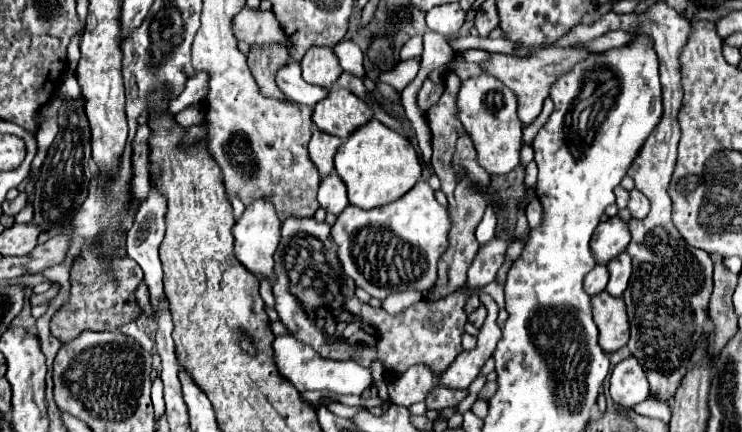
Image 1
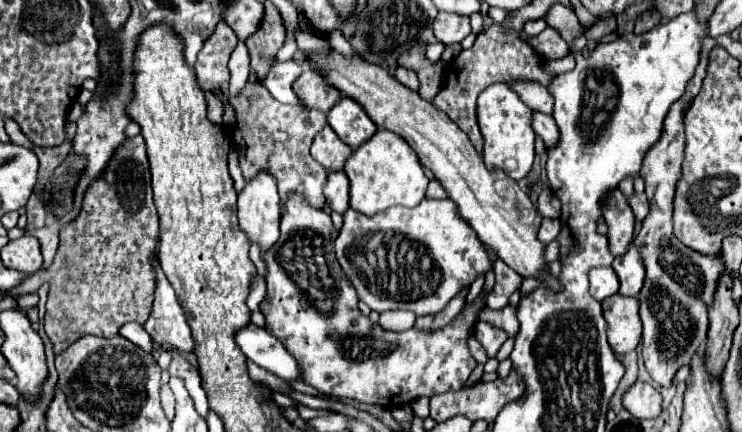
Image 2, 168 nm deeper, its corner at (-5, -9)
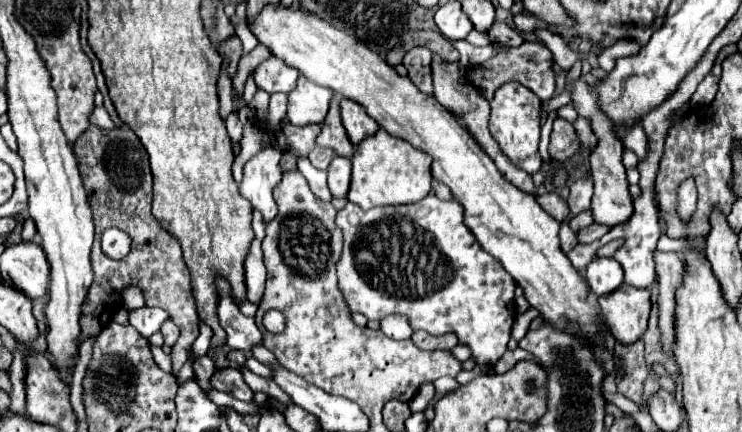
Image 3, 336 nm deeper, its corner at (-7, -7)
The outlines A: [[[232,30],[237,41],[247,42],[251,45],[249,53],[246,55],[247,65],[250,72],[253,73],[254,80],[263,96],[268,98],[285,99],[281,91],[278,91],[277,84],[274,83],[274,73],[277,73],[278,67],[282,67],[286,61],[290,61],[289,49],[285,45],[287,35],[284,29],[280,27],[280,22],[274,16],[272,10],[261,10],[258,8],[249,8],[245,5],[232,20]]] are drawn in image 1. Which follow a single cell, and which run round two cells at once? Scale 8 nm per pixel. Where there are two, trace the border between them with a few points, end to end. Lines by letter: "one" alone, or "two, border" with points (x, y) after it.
A: two, border (283, 43), (273, 42), (251, 46)

